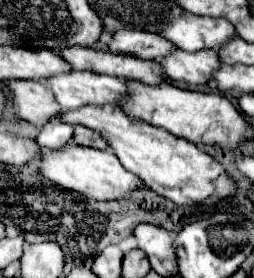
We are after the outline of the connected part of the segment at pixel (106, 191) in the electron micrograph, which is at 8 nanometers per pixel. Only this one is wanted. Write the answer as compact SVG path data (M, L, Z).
M67 145L65 149L59 149L59 151L45 149L43 155L41 155L39 171L41 171L43 177L53 181L57 187L83 193L83 195L87 195L89 199L95 199L95 201L127 199L135 191L145 187L143 181L139 177L135 177L135 173L127 171L121 165L121 161L115 157L115 153L111 153L109 149L101 151L101 149L79 147L79 145Z

